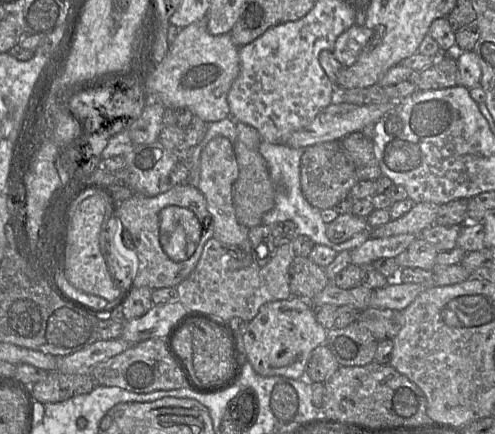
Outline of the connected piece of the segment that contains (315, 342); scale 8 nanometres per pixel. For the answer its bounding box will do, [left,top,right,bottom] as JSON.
[243,296,327,378]

